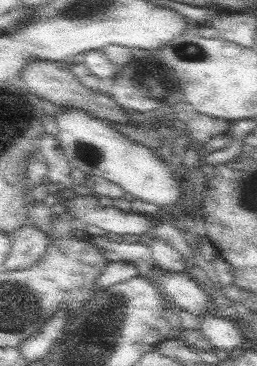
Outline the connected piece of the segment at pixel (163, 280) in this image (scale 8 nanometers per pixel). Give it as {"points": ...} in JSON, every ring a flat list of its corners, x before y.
{"points":[[157,265,153,268,153,273,157,278,154,282,158,284,164,294,170,295,175,300,174,304,182,311,202,319,215,307,213,297,200,288,200,284,196,279,190,278,187,271,168,272]]}

